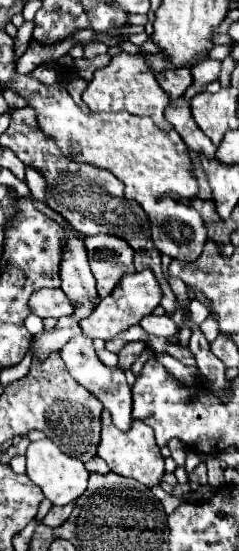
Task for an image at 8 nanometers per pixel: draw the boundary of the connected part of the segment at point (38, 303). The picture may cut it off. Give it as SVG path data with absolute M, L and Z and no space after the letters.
M40 289L30 297L30 311L38 317L62 317L74 311L74 303L66 299L62 289Z

